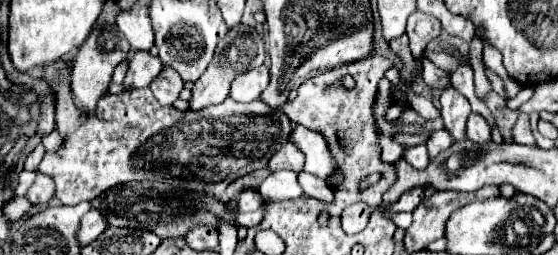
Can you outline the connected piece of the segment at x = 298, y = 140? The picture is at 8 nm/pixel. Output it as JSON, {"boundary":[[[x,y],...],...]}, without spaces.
{"boundary":[[[300,124],[294,126],[290,136],[290,142],[294,142],[306,154],[306,172],[314,176],[330,176],[334,172],[334,162],[324,140],[326,138],[322,134],[316,134]]]}

